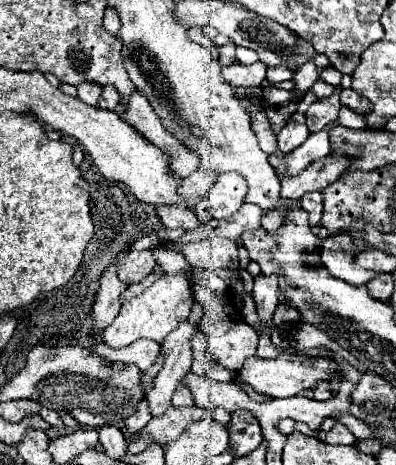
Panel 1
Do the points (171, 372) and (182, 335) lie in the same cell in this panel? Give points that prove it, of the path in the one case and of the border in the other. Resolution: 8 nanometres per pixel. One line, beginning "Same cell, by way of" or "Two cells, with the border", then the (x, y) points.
Same cell, by way of (168, 370)

